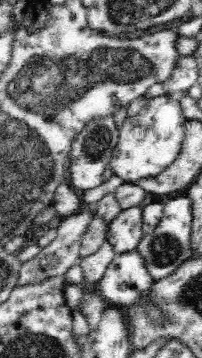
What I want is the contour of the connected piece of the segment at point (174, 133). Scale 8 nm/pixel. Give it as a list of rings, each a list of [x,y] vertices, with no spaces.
[[[163,94],[153,99],[137,98],[127,106],[126,118],[120,127],[117,145],[113,147],[109,167],[125,183],[135,184],[156,176],[177,160],[184,136],[186,118],[179,98]]]

